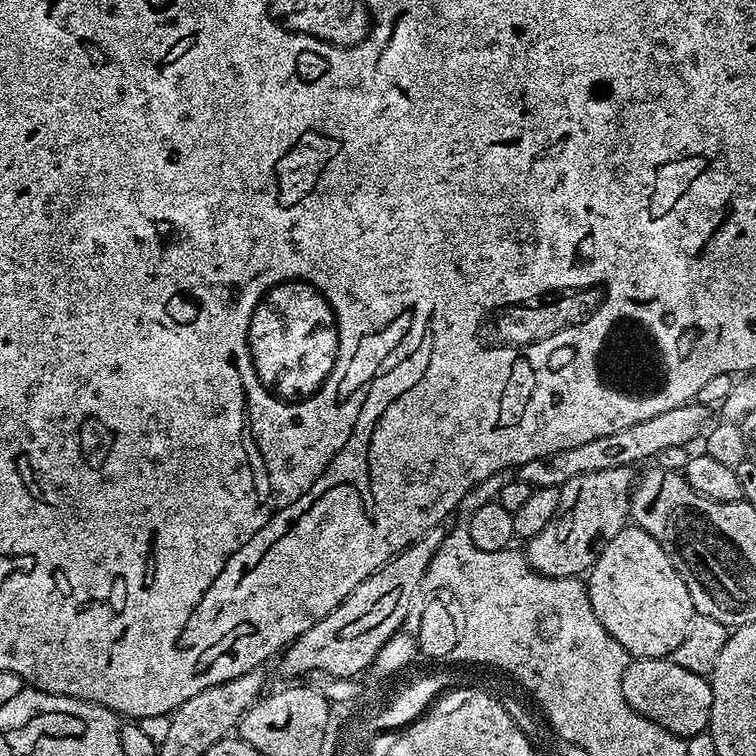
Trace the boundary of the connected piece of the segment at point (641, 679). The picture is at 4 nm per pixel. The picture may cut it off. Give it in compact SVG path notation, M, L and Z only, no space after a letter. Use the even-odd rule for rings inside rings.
M634 659L626 670L624 696L639 716L646 716L658 726L685 738L691 738L701 731L700 716L707 717L712 708L711 683L671 659Z

